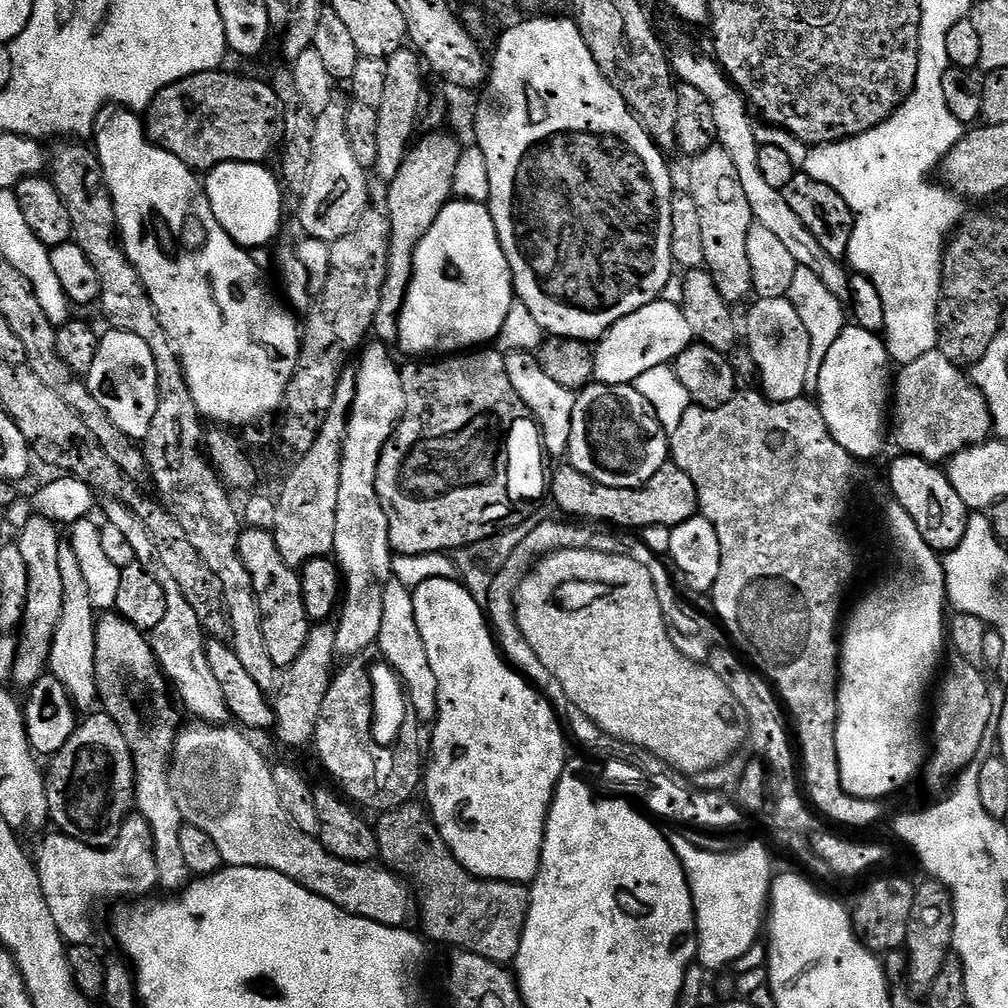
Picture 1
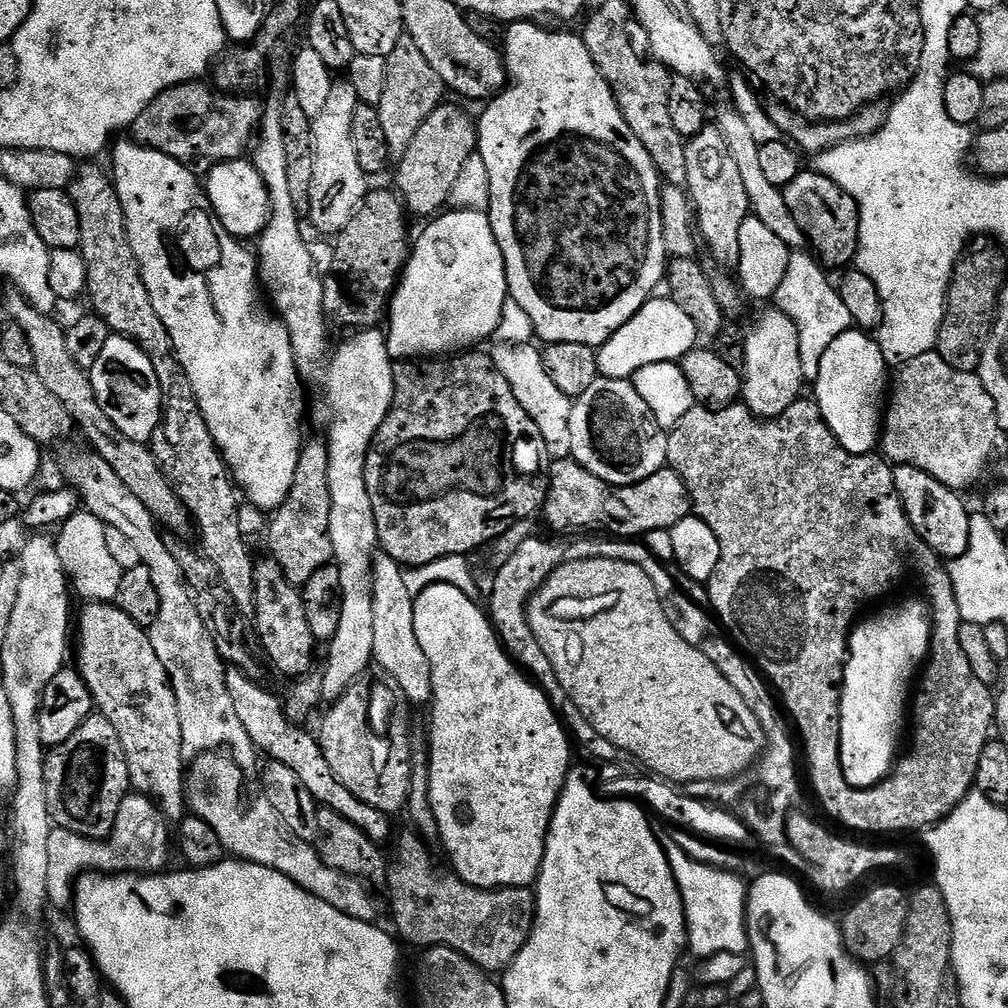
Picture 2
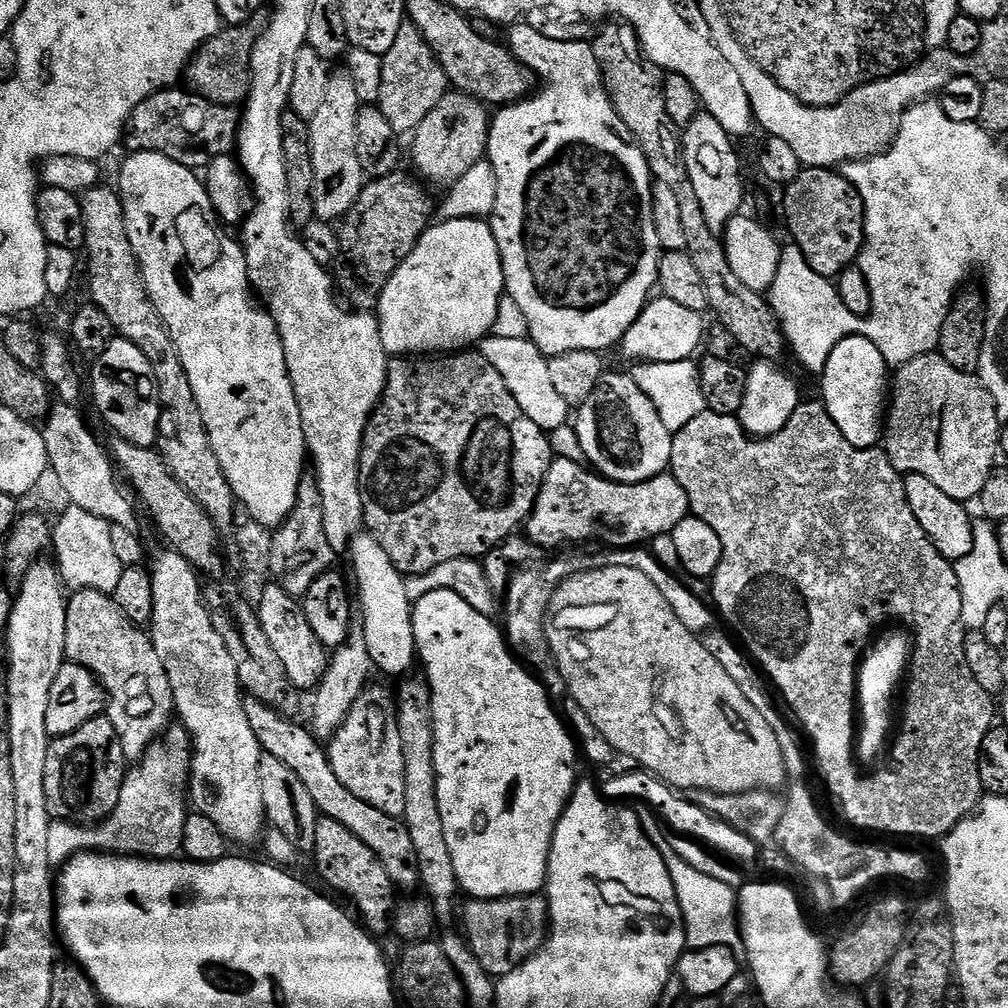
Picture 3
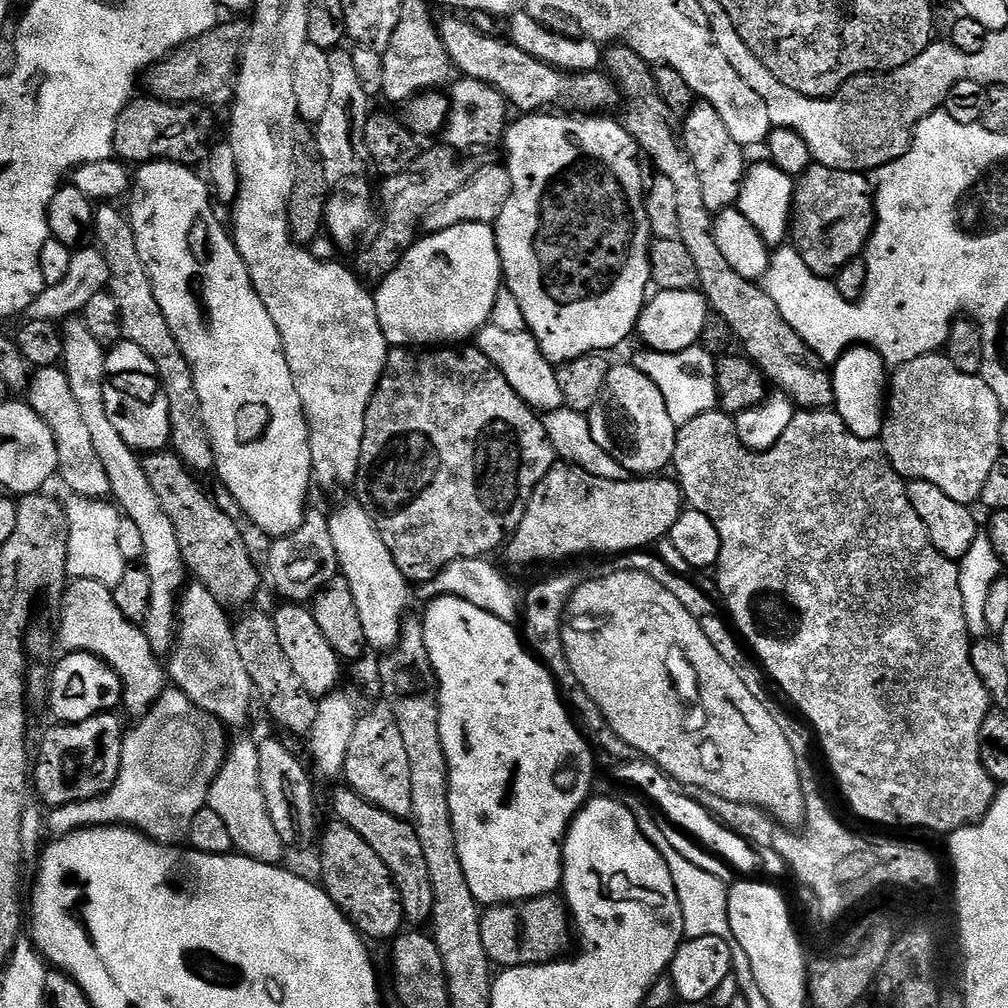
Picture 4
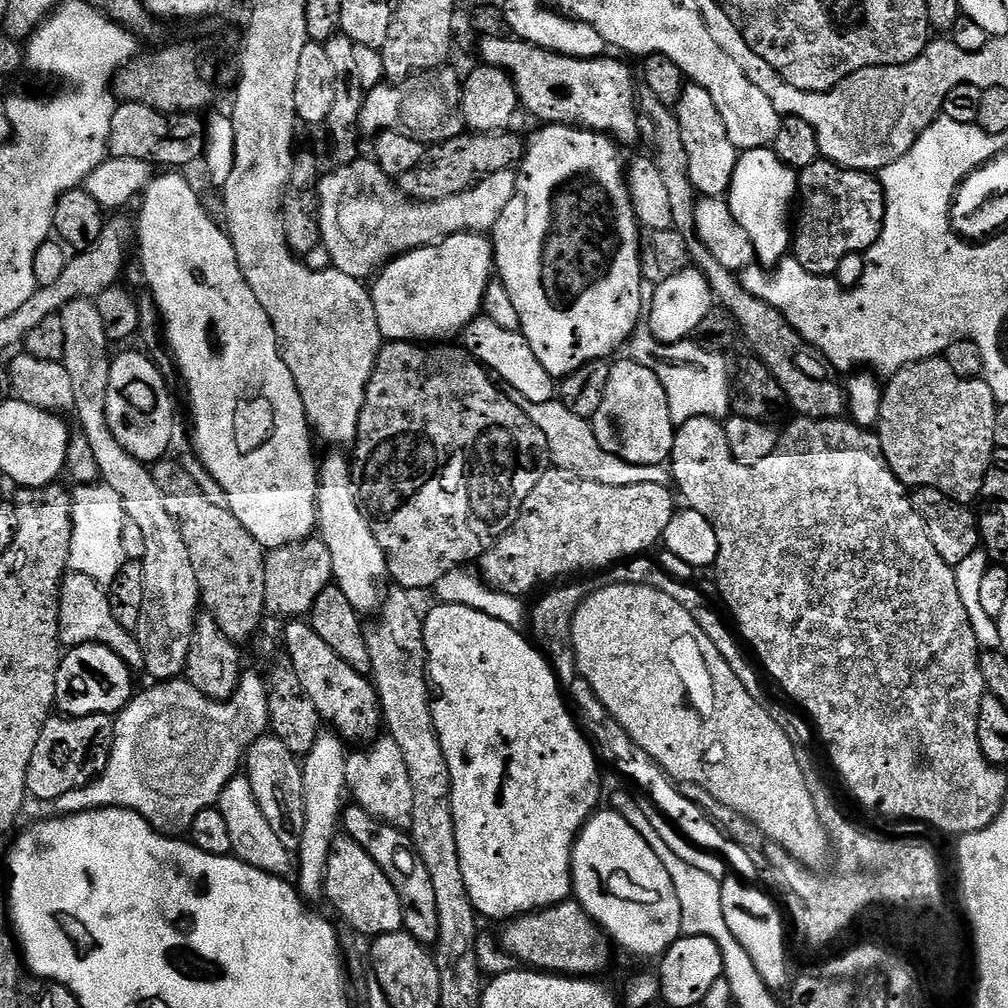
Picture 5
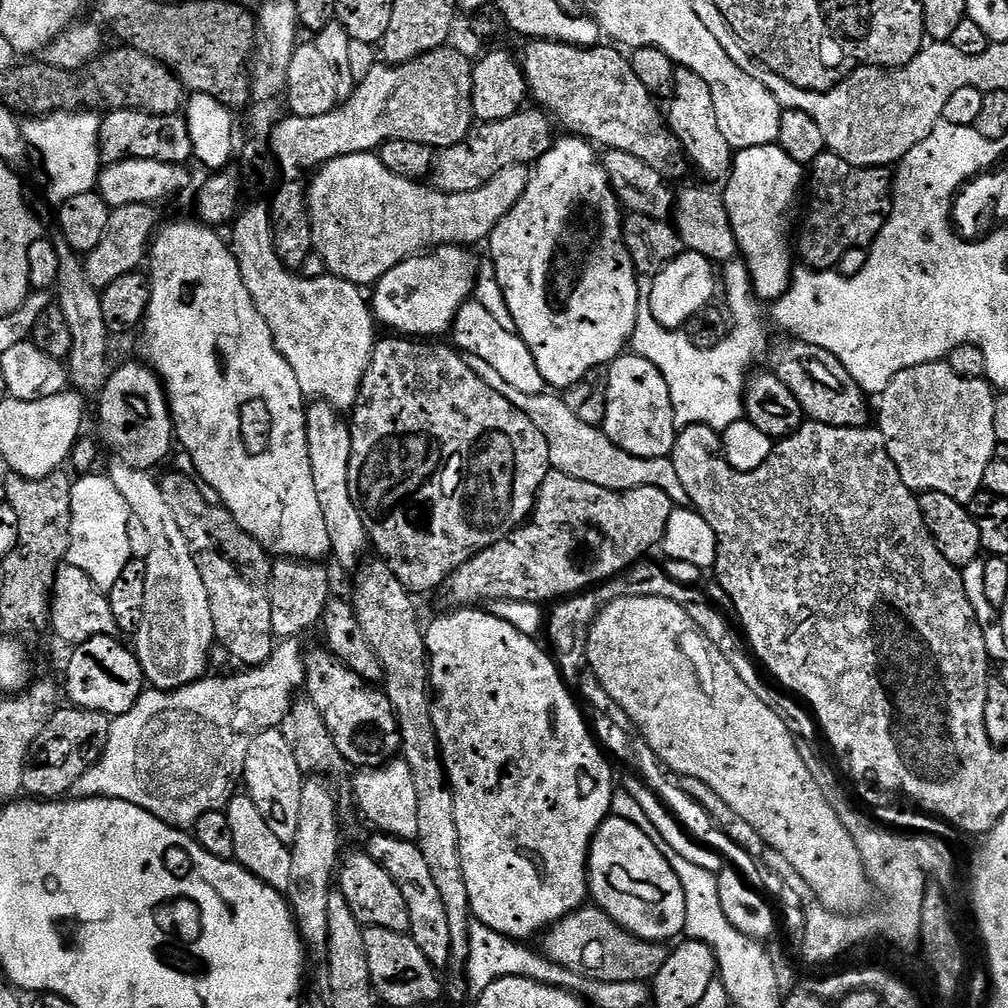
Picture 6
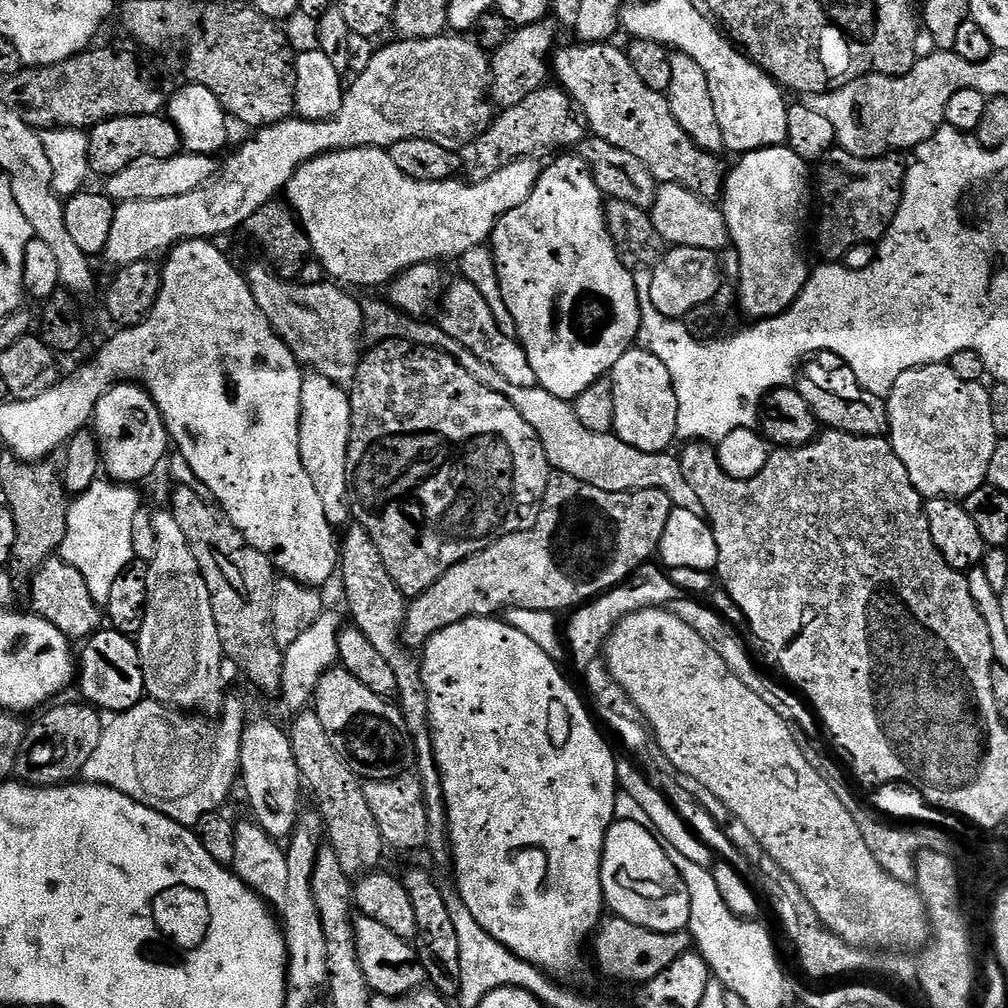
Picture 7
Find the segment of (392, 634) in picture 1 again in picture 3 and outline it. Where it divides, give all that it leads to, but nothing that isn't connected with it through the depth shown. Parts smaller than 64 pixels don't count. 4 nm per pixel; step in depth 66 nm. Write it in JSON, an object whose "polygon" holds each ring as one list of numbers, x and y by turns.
{"polygon":[[358,534,352,539,351,556,351,575,354,577,354,592,358,597,358,620,364,630,366,650,370,650,370,658,379,671,381,668,386,675,396,676,395,678,407,677,411,673,408,671,411,670,412,663,415,665,418,657,412,625,414,604,406,594,406,578,397,570,394,562,390,562,390,554,378,546,371,534]]}

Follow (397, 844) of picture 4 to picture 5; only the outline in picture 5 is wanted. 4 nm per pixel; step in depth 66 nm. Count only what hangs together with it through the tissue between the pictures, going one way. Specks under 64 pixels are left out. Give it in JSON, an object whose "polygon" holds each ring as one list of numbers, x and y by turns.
{"polygon":[[355,806,345,807,342,824,350,839,358,842,358,846,362,846,362,850,366,850,366,854,370,854,370,858,374,858,378,866,382,866,386,878,390,878,390,882,398,890,404,915,403,931,409,932,419,944,435,945,440,937,440,930,434,881,430,879,426,862,422,862,422,854,418,854,418,846,412,841,411,835,405,829,395,828,393,824,380,823,366,810]]}

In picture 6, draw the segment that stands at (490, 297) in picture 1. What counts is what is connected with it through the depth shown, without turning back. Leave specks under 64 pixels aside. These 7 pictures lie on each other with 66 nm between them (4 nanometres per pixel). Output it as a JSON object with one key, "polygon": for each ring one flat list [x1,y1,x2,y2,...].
{"polygon":[[445,246,442,248,433,248,427,254,421,254,403,260,394,270,390,270,377,280,374,285,374,291,371,293,370,303,375,319,381,325,384,324,396,334,403,334,408,338,440,338,440,336,449,331,458,314,458,310,466,301,473,299,476,286,477,261,472,261,472,256,467,247,464,246]]}

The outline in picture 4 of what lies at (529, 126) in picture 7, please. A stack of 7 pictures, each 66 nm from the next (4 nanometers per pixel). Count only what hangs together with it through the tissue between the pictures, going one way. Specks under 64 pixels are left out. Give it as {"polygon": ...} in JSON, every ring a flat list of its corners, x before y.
{"polygon":[[441,146,441,148,425,147,420,155,414,158,414,162,410,162,410,166,406,166,406,170,402,170,402,174,385,176,379,181,380,200,378,196,378,204,379,207,380,204,384,207,384,221,380,224,380,233,364,249,361,247,355,253,357,256,354,271,361,281,369,282,368,280,373,280,373,282,379,282,390,275,399,264,401,253,416,243,418,229,423,225,424,217,427,216,428,211,434,206,438,206,438,202,446,202,446,198,450,198,450,194,458,194,458,190,462,190,462,186,466,186,466,182,470,182,470,178,478,170,478,164,475,164,472,160,460,160,460,156,461,153,457,149,447,146]]}

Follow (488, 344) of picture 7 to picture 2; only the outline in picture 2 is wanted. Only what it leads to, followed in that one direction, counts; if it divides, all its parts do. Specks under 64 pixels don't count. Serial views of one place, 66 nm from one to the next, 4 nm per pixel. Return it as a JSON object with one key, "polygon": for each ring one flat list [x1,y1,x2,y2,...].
{"polygon":[[535,343,527,344,499,344,495,349,491,349,490,355,494,366,510,382,510,390,514,390,514,398,530,414,530,418,538,426,540,436,544,439,545,445,552,444,567,445,570,438,570,414,572,413,573,397,562,394,558,386,554,386,554,381,550,374,546,374,544,365,544,353]]}

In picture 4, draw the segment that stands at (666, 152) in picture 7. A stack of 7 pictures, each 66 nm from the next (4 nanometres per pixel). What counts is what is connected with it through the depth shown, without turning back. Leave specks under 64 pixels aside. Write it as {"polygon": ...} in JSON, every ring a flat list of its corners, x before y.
{"polygon":[[448,14,445,20,439,21,440,37,446,46,446,50,452,59,453,69,461,77,469,80,477,80,478,82,486,82,490,86,494,86,513,109,517,108,520,114,536,114,541,110,548,110,553,104,556,110,575,110,580,114,604,114,621,103,620,90,616,87,616,81,611,76,600,70,590,72,569,72,562,68,555,68,552,64,542,62,538,58,534,58,530,54,526,54,519,46,509,42,504,38,495,36,487,36,482,34,471,23,459,20,459,15]]}

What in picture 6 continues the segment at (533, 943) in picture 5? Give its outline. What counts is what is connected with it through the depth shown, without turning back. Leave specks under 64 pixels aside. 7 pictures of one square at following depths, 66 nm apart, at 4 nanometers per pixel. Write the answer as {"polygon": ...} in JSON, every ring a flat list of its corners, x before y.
{"polygon":[[585,906,577,912,564,916,557,924,543,933,543,955,558,966,574,974,582,974,598,982,642,982,655,981,659,972,669,967,668,952,659,940,643,940,627,932,610,914,601,908]]}

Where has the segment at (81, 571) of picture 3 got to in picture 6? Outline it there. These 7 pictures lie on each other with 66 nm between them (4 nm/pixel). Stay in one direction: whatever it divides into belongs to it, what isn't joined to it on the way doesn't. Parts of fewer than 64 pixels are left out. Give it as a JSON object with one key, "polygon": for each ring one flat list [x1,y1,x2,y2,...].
{"polygon":[[84,474,72,485,72,537,68,547,67,563,90,574,94,586,104,593,110,591,114,582,126,570,133,559,130,550,130,518,126,498,107,474]]}

